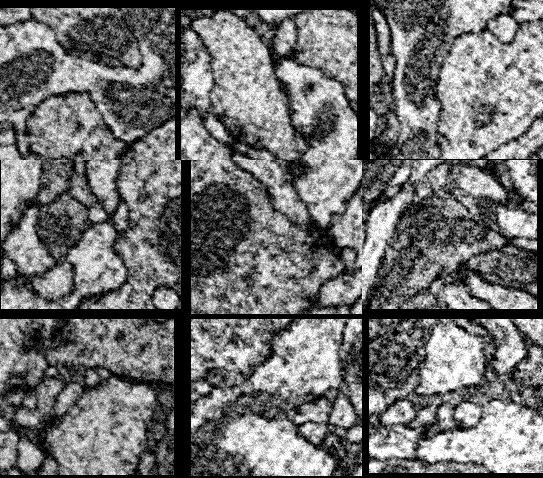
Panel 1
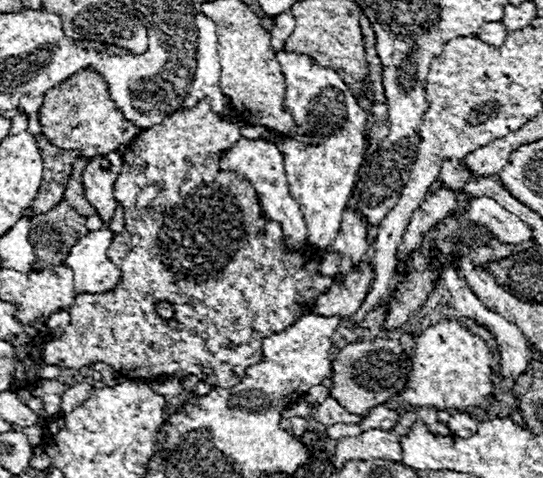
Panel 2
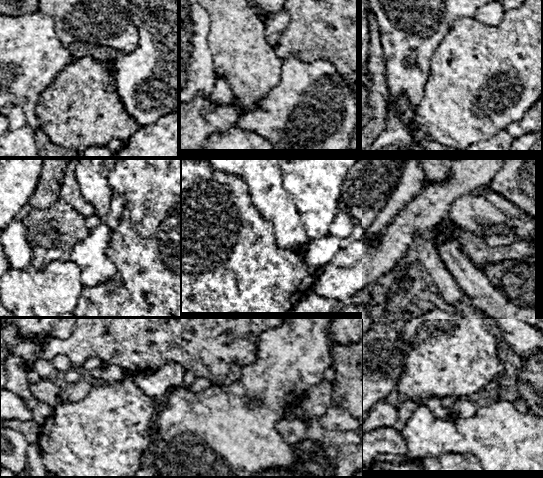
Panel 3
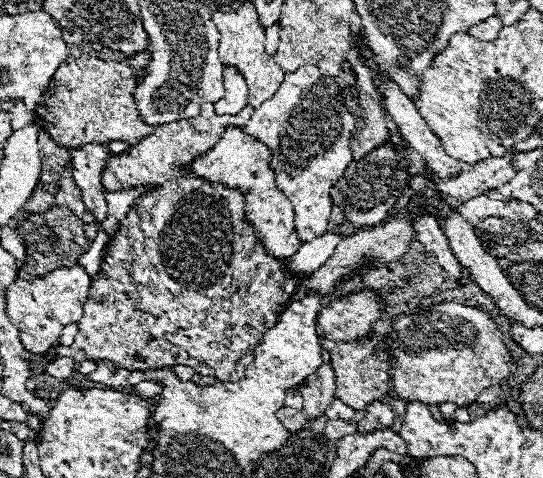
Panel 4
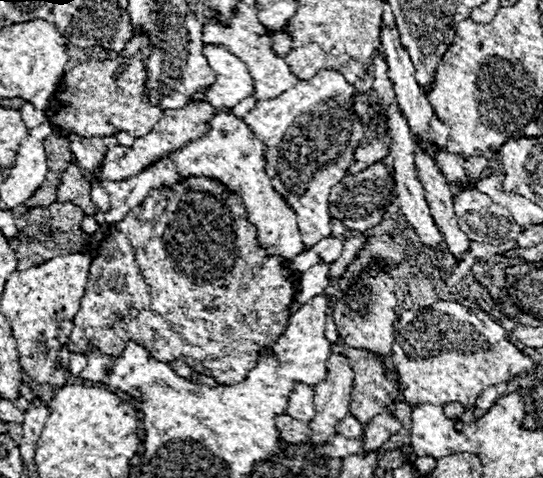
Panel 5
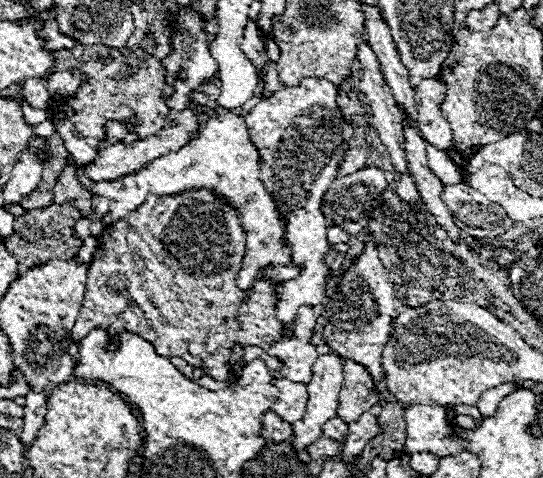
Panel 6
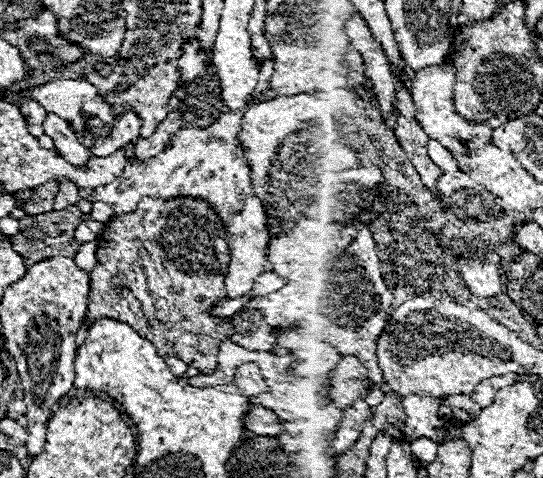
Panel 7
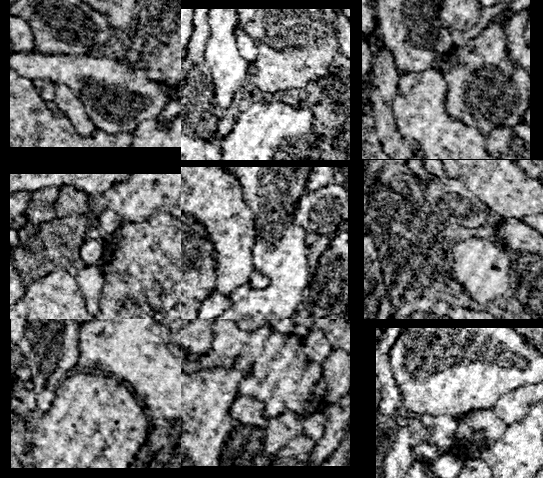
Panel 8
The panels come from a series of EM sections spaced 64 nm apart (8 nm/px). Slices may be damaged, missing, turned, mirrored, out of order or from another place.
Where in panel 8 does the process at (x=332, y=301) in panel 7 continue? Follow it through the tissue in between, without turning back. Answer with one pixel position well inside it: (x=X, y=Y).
(x=339, y=315)

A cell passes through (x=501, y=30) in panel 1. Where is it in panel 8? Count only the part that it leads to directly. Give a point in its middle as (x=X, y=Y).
(x=460, y=12)

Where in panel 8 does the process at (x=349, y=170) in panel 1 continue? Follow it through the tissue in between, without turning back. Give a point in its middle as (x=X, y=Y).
(x=271, y=150)

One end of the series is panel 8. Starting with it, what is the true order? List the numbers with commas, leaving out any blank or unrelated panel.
8, 7, 6, 5, 4, 3, 2, 1

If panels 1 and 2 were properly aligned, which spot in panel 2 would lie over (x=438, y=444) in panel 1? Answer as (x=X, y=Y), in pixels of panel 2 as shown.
(x=429, y=452)

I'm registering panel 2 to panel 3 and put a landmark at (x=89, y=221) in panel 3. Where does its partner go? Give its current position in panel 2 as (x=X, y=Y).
(x=90, y=222)

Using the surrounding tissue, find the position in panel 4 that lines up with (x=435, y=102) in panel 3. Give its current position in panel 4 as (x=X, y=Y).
(x=437, y=115)

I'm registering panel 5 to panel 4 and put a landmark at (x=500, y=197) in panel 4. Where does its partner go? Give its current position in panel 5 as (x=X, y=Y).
(x=496, y=195)

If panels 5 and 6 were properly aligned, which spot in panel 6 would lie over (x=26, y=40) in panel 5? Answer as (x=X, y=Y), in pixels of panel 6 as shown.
(x=22, y=38)

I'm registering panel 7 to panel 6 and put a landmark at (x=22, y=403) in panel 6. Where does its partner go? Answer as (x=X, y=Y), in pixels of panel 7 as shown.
(x=25, y=426)

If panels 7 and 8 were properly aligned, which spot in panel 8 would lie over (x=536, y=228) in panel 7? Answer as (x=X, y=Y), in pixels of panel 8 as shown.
(x=537, y=233)

